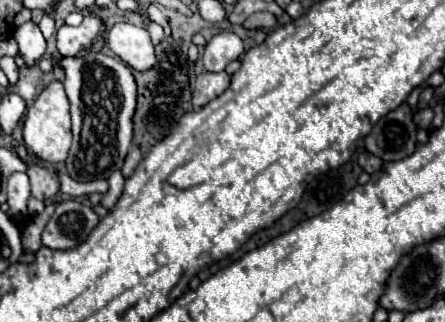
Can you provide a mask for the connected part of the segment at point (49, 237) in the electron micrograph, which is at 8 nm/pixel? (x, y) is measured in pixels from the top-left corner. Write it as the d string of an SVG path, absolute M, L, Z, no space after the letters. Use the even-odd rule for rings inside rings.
M75 199L57 205L43 231L43 245L49 249L67 251L87 239L87 235L99 223L99 215L93 207L87 207Z

